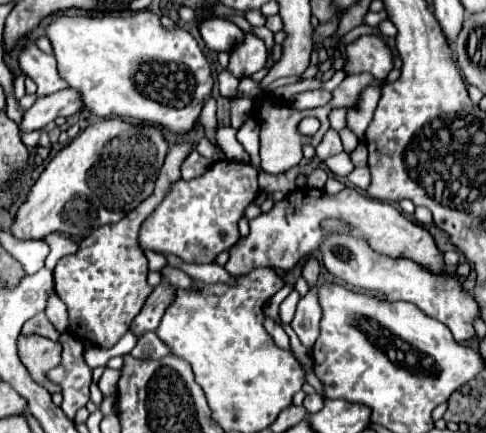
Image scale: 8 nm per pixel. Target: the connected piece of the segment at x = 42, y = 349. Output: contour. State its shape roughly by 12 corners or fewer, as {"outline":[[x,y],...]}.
{"outline":[[21,334],[19,360],[51,394],[61,388],[45,372],[61,362],[61,344]]}

